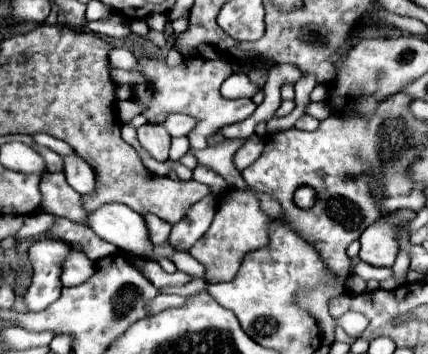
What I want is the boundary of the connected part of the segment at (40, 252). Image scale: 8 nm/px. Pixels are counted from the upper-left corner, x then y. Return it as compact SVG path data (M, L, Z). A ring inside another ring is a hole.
M43 238L31 244L29 262L33 266L33 278L25 292L25 304L29 310L43 310L59 298L61 270L69 254L71 248L63 240Z

